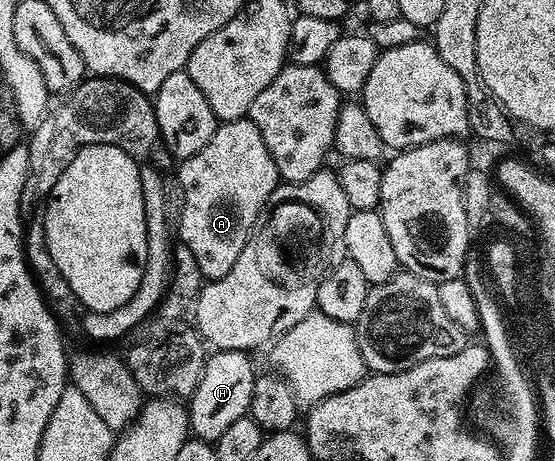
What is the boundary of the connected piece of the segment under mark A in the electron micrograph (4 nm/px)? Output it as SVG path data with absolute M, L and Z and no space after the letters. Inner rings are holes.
M247 119L226 121L217 124L214 135L202 151L183 158L180 165L180 189L184 192L179 211L180 228L178 237L190 249L194 260L198 263L201 275L208 281L216 281L242 255L246 243L251 238L263 212L264 205L270 195L276 190L278 178L274 159L266 147L266 139L262 139L262 131L254 127L254 123Z

